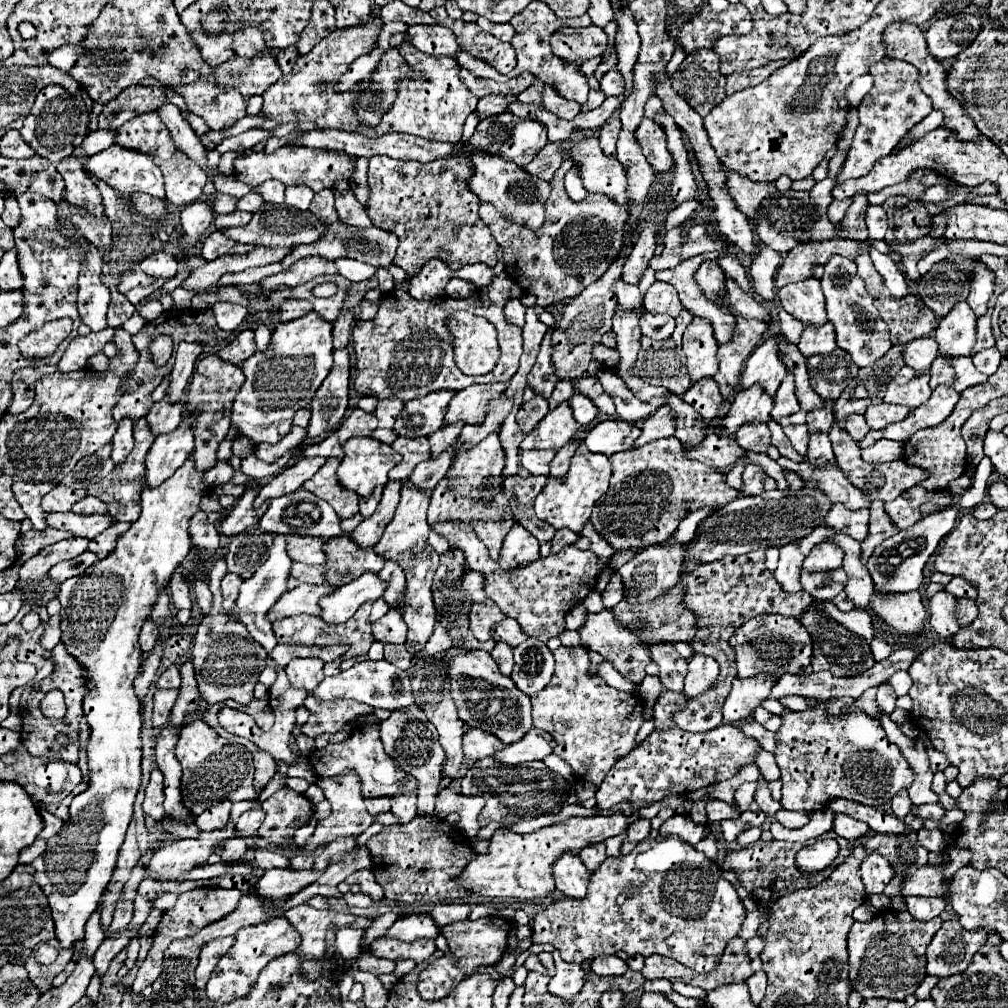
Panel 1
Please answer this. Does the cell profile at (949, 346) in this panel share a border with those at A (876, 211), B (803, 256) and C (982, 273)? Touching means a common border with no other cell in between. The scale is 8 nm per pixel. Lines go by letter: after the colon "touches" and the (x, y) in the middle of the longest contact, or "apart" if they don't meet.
A: apart
B: apart
C: touches (971, 309)

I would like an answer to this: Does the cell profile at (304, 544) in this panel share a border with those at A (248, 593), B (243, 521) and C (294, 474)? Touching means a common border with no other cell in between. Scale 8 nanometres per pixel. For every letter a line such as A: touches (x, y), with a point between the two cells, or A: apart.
A: touches (285, 550)
B: apart
C: apart

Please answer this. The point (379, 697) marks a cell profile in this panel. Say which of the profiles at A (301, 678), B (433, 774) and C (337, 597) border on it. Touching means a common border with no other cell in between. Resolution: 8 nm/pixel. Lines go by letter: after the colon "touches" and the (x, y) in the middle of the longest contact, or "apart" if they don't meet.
A: touches (318, 684)
B: touches (404, 708)
C: apart

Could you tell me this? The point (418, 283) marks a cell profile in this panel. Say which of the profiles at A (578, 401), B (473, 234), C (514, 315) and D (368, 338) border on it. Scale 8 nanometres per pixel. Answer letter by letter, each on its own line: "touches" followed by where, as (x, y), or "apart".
A: apart
B: touches (442, 261)
C: apart
D: touches (420, 299)

